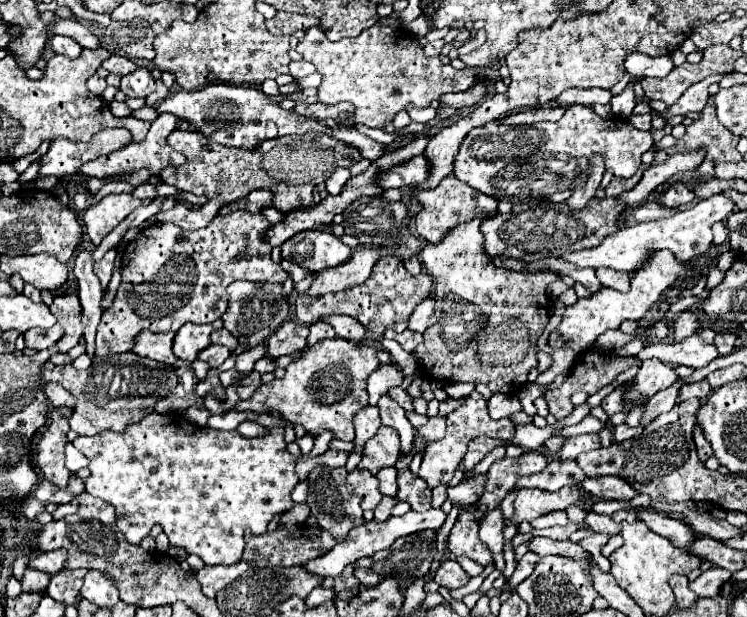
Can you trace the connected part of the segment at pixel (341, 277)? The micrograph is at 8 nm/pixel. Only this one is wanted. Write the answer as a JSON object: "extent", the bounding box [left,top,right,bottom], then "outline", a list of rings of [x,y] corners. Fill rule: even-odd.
{"extent":[306,249,380,297],"outline":[[[356,249],[352,259],[348,259],[344,265],[332,267],[328,271],[320,271],[306,293],[310,293],[312,297],[320,297],[328,291],[342,291],[344,287],[360,285],[362,279],[370,275],[378,257],[380,257],[380,251]]]}

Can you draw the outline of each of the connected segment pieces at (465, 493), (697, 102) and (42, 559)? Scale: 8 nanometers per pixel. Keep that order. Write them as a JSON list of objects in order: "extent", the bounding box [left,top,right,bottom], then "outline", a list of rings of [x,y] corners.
[{"extent":[448,473,486,505],"outline":[[[478,473],[474,477],[470,477],[468,481],[460,481],[456,487],[448,489],[448,499],[452,503],[460,503],[460,505],[472,505],[486,489],[486,473]]]},{"extent":[660,73,724,119],"outline":[[[718,73],[718,75],[712,75],[712,77],[706,77],[704,81],[698,81],[694,83],[692,87],[688,87],[684,91],[684,95],[668,109],[668,113],[660,113],[664,119],[668,117],[676,117],[676,115],[688,115],[688,113],[698,113],[706,107],[706,101],[708,101],[708,85],[710,83],[720,83],[720,79],[724,77],[724,73]]]},{"extent":[30,549,66,575],"outline":[[[60,549],[50,551],[50,553],[42,553],[30,561],[30,569],[38,569],[38,571],[54,575],[64,567],[64,559],[66,559],[66,555]]]}]

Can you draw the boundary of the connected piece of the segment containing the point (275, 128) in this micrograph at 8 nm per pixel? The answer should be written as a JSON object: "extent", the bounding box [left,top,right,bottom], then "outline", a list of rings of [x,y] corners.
{"extent":[158,83,384,159],"outline":[[[216,83],[216,85],[208,85],[200,91],[178,91],[172,93],[168,99],[164,99],[158,107],[158,113],[168,111],[174,113],[180,119],[186,119],[194,125],[194,129],[202,131],[204,135],[208,135],[208,139],[214,139],[220,145],[226,147],[244,147],[244,149],[252,149],[256,147],[256,143],[260,143],[262,139],[272,139],[272,137],[280,137],[280,135],[290,135],[290,133],[306,133],[306,131],[318,131],[318,133],[332,133],[336,135],[336,139],[344,139],[344,143],[352,143],[354,147],[360,149],[362,157],[366,159],[378,159],[384,153],[384,145],[354,131],[354,129],[340,129],[340,127],[328,127],[322,125],[314,119],[308,117],[300,117],[296,113],[288,113],[284,109],[280,109],[276,103],[270,103],[268,97],[260,91],[260,89],[252,89],[252,87],[236,87],[236,85],[224,85],[224,83]]]}

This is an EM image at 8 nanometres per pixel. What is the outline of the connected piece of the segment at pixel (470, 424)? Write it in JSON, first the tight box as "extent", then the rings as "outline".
{"extent":[420,391,515,489],"outline":[[[474,391],[474,393],[468,397],[468,403],[466,403],[466,405],[462,405],[460,409],[456,409],[456,411],[452,411],[452,413],[448,415],[446,439],[428,443],[428,447],[426,447],[426,451],[424,451],[422,467],[420,467],[420,477],[428,483],[428,489],[434,489],[434,487],[438,487],[438,485],[446,485],[446,483],[452,479],[456,467],[460,465],[460,461],[462,461],[462,457],[464,457],[466,449],[468,449],[468,443],[470,443],[474,437],[486,435],[486,437],[508,441],[514,437],[514,433],[515,426],[508,418],[498,421],[490,418],[484,397]]]}

